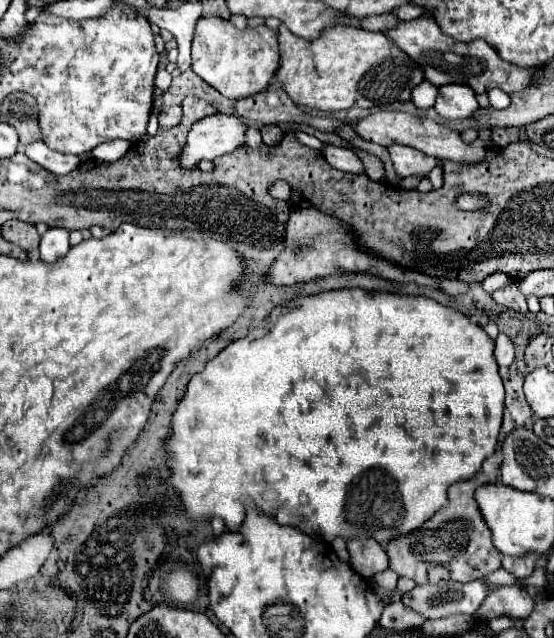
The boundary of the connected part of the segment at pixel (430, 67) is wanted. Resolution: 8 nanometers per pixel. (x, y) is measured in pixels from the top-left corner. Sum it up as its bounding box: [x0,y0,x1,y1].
[384,16,534,94]

